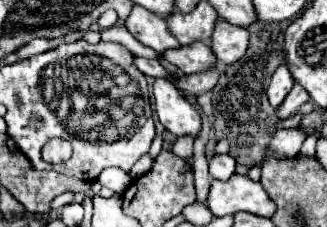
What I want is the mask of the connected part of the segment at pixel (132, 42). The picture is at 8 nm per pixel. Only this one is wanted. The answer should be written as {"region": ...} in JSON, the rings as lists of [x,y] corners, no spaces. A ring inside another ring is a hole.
{"region":[[[116,24],[116,26],[108,28],[108,30],[102,30],[102,40],[118,42],[118,44],[126,46],[130,52],[134,52],[136,56],[146,56],[146,58],[156,58],[158,56],[150,48],[144,48],[144,44],[138,44],[138,40],[126,30],[124,24]]]}

